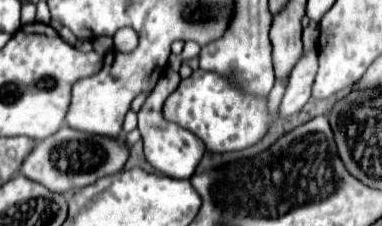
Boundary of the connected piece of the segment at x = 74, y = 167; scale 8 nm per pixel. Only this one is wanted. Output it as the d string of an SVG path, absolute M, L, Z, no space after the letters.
M61 127L55 135L37 143L31 155L25 159L21 173L27 179L33 179L55 193L65 193L73 189L87 187L101 177L119 173L129 159L129 145L119 137L103 137L89 135L83 131L75 131L71 127Z

